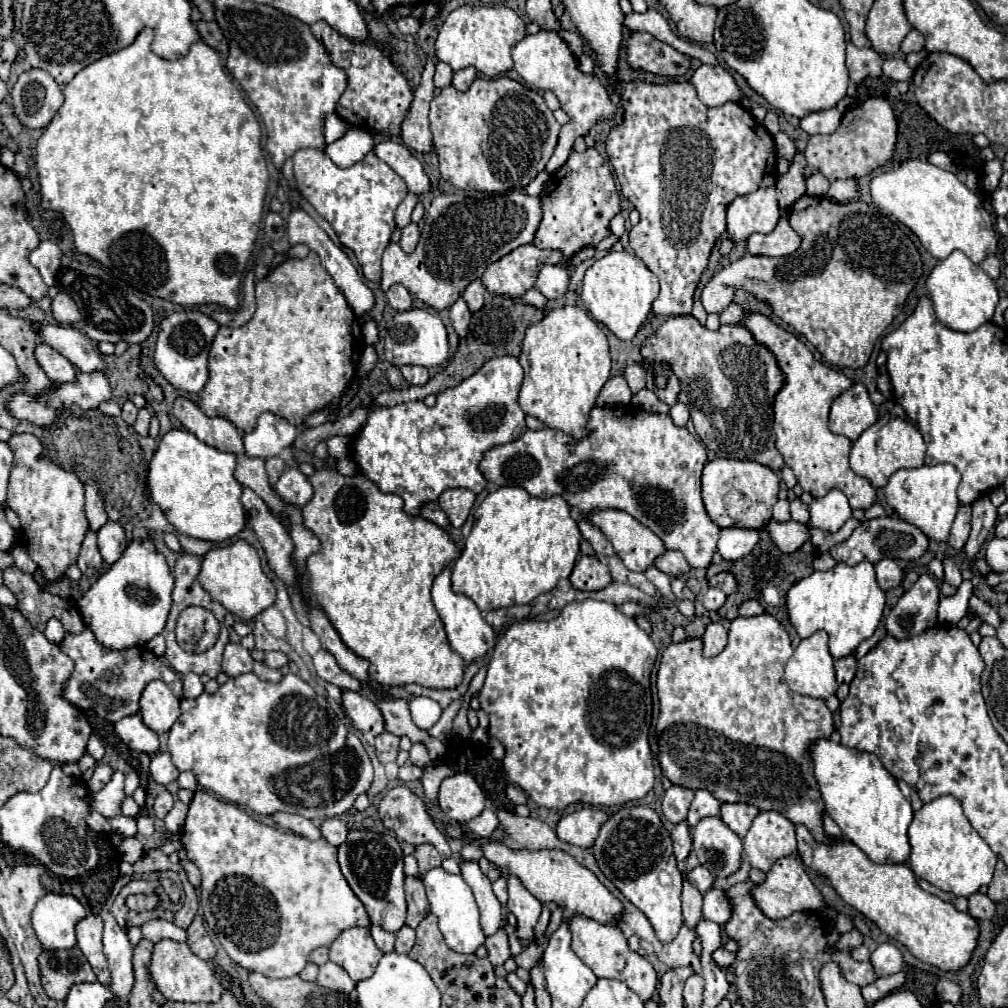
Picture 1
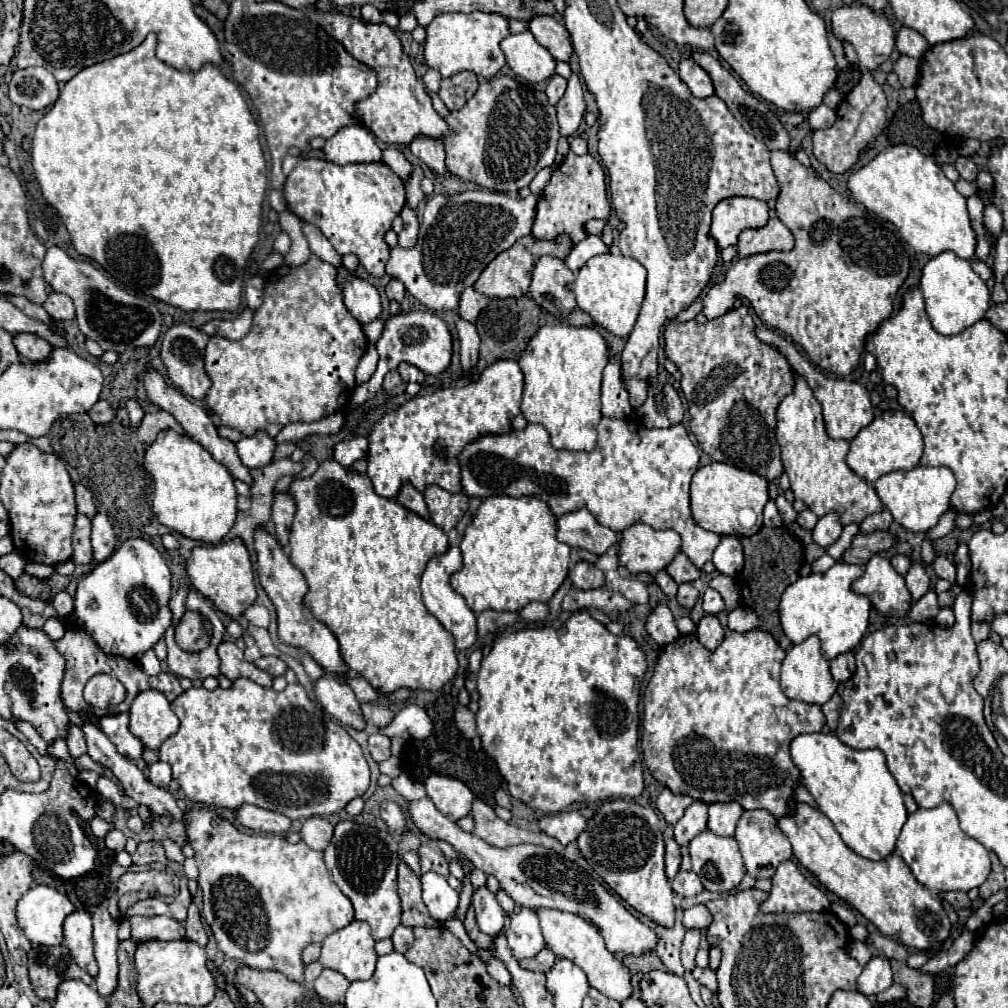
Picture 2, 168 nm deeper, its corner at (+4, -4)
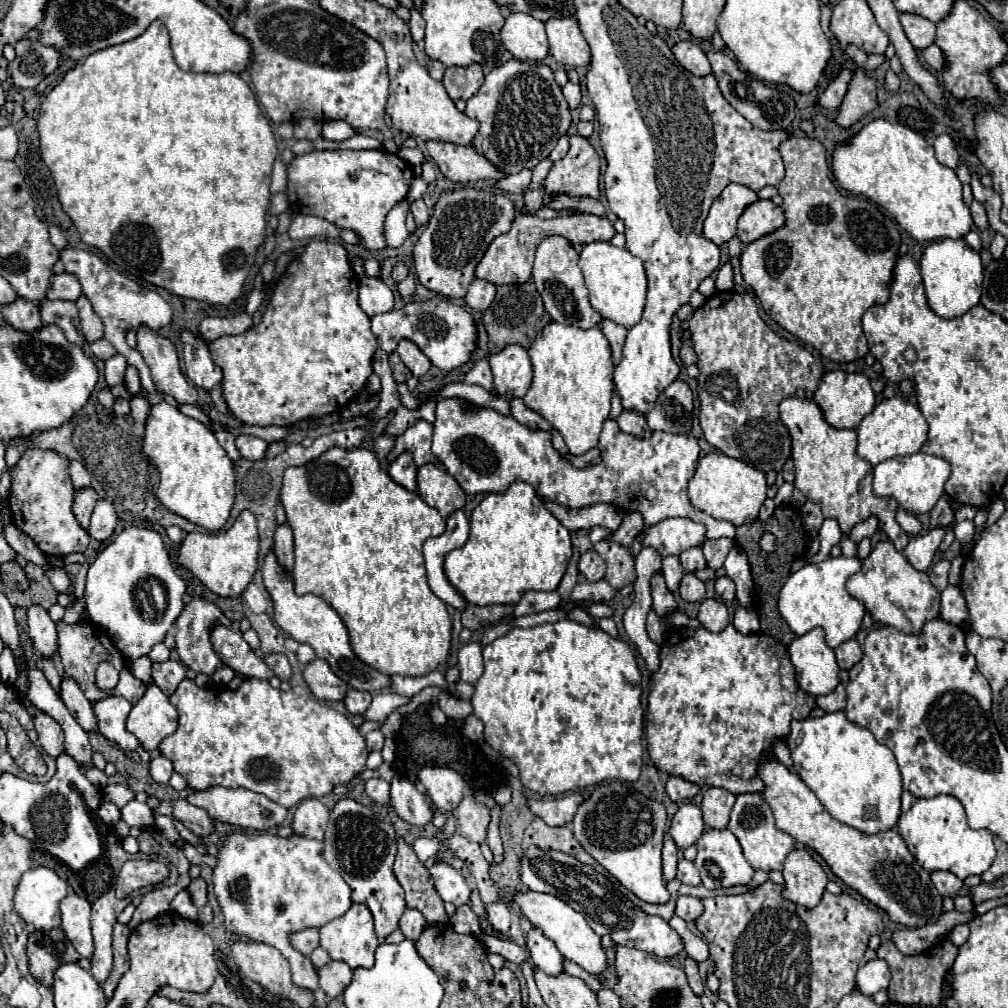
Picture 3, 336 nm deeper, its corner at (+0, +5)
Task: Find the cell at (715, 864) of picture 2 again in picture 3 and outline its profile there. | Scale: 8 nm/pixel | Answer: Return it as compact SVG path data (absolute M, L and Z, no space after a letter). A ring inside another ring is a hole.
M728 828L706 830L696 842L698 856L694 860L706 888L728 888L750 884L754 868L744 860L740 842Z

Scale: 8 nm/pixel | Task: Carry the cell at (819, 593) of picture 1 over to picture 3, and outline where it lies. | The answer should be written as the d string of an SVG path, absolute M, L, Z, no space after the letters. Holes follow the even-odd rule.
M828 558L818 564L806 564L798 572L794 572L786 584L780 590L778 598L778 610L780 616L786 620L786 624L798 634L806 634L812 628L820 626L826 632L826 644L830 648L840 646L842 642L854 638L858 632L862 618L864 618L864 604L852 598L846 590L846 580L860 570L858 558Z

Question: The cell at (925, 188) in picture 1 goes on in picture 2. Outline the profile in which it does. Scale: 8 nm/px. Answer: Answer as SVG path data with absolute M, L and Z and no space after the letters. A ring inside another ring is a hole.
M888 147L874 161L850 175L848 189L868 211L894 223L916 253L936 257L944 251L954 251L962 259L974 259L978 235L968 217L966 197L956 191L954 183L946 179L936 161L922 155L916 147Z

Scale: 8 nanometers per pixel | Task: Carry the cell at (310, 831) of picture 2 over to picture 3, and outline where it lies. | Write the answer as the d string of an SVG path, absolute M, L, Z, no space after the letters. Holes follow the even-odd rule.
M306 798L298 804L292 820L294 834L322 840L324 824L328 824L328 808L318 798Z

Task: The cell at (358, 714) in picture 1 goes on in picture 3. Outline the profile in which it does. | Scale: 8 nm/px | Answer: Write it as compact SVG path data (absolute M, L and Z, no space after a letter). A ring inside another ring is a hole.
M316 658L310 662L304 670L304 680L310 688L310 692L320 700L342 700L344 692L348 690L348 684L344 684L330 668L326 660Z

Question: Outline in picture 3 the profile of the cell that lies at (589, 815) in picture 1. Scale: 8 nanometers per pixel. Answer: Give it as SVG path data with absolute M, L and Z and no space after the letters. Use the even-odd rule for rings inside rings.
M570 796L552 798L552 800L534 800L534 798L530 798L528 808L536 816L540 816L548 826L564 826L576 814L578 804Z

